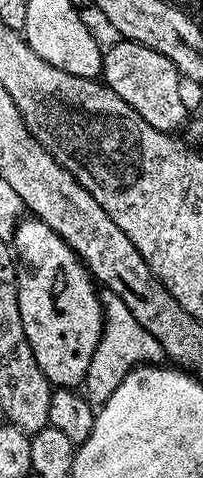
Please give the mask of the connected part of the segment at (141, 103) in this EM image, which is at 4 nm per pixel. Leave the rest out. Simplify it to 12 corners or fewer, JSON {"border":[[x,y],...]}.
{"border":[[129,41],[106,47],[101,78],[152,129],[186,123],[176,65]]}

